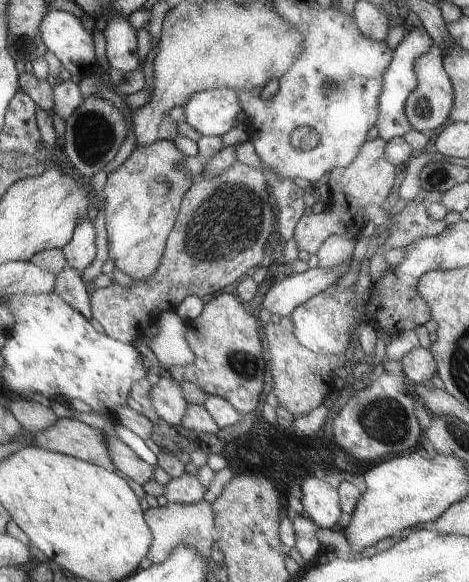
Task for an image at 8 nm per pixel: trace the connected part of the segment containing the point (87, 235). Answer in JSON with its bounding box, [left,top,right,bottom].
[64,218,98,272]

